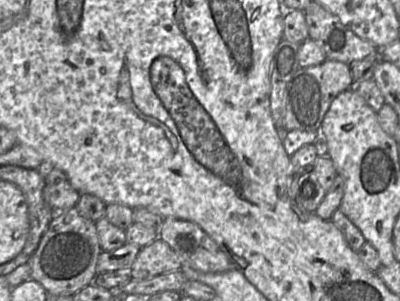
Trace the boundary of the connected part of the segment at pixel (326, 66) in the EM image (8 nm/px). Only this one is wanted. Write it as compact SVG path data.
M326 59L319 65L299 68L286 88L284 130L320 130L332 101L338 94L350 89L353 81L350 66L335 60Z

